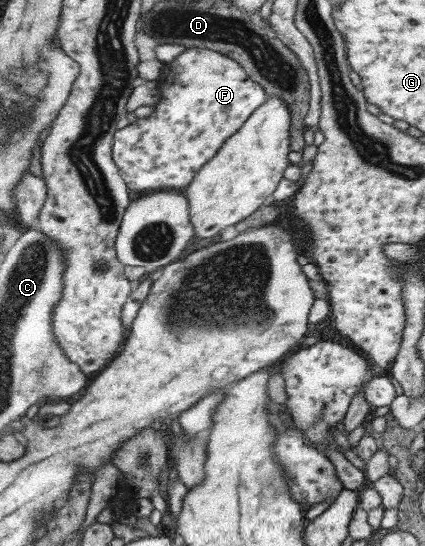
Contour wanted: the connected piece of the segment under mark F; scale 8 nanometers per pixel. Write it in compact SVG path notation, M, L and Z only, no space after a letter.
M187 48L160 72L160 101L152 115L114 134L112 157L132 195L171 189L183 192L197 171L269 97L228 56L206 48Z

